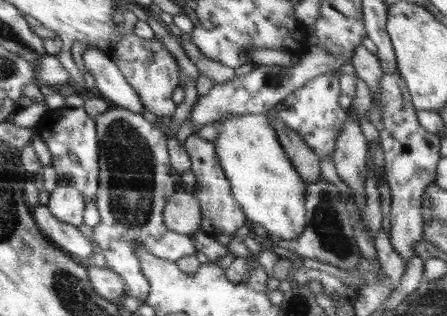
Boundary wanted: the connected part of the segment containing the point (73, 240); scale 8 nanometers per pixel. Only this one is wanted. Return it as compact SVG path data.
M39 203L36 210L31 213L39 231L57 248L84 264L94 255L91 241L82 236L74 225L54 219L54 215L50 214L46 206Z

